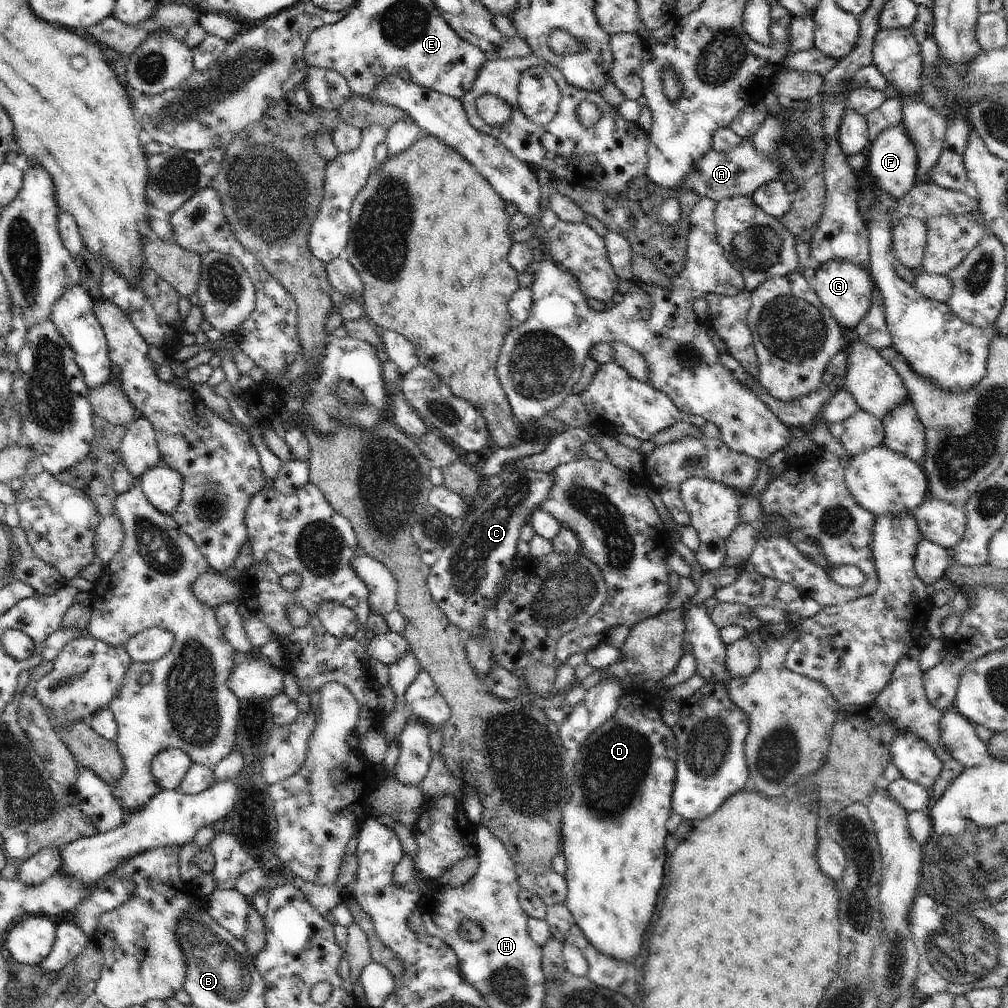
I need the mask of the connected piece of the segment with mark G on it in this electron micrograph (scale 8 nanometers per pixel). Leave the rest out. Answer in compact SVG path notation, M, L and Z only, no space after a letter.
M833 260L823 262L816 268L815 276L814 292L818 298L830 310L841 328L854 330L871 307L874 280L870 273L848 260Z

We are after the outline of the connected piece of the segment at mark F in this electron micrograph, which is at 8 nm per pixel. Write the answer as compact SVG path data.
M903 122L883 130L871 143L866 155L866 170L878 187L898 201L910 192L917 178L918 159L917 150L908 136Z

